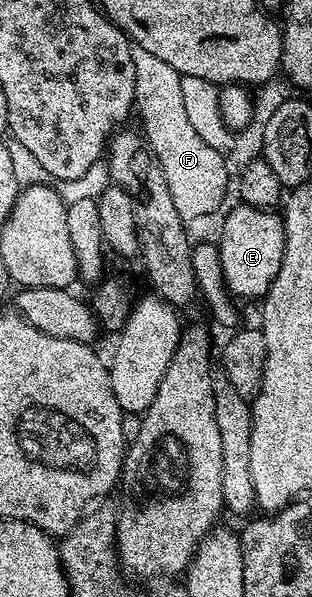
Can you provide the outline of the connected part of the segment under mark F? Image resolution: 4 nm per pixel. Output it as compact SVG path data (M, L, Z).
M131 44L130 49L132 50L132 66L134 66L136 75L135 109L137 115L140 114L143 137L151 152L160 162L164 180L168 184L168 190L171 191L172 202L175 203L180 218L187 224L193 224L194 221L214 213L222 204L226 186L230 181L230 175L225 167L225 155L204 143L191 125L184 107L182 76L179 72L173 70L168 62L154 57L153 54L144 49L144 46Z

